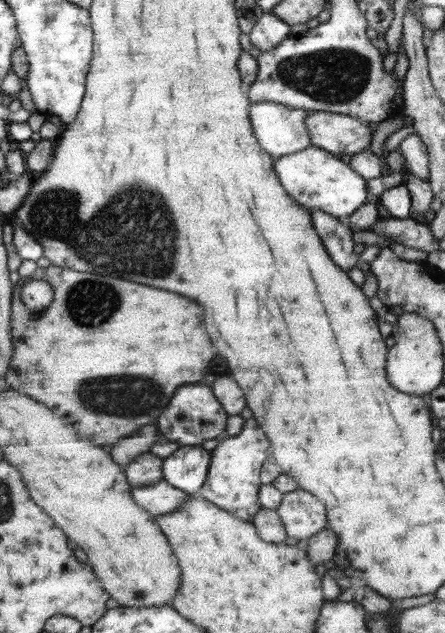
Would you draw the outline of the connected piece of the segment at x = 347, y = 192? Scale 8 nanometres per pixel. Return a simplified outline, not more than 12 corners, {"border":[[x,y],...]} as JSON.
{"border":[[314,146],[274,164],[305,209],[347,219],[369,202],[368,181]]}

